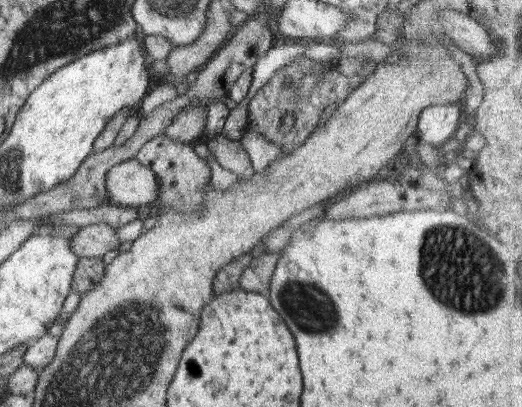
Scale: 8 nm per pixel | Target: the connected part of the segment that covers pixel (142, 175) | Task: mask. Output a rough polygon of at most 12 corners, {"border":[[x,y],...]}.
{"border":[[133,157],[106,175],[109,204],[137,208],[160,192],[156,173]]}

